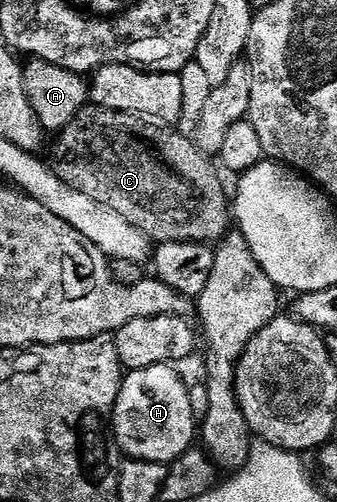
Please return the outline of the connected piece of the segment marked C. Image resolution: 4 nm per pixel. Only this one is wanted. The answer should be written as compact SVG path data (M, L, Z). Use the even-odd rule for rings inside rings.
M91 104L84 108L64 130L58 131L56 138L59 139L56 140L55 147L51 150L52 156L55 157L55 162L53 161L55 174L61 176L61 180L65 180L65 184L69 184L69 188L77 188L77 192L82 192L84 196L97 200L97 204L105 204L105 208L113 208L113 212L118 212L120 216L125 216L125 220L129 220L133 224L133 228L141 228L141 232L145 232L145 236L151 239L152 243L205 242L215 244L226 238L232 229L233 206L229 201L229 190L227 194L226 188L223 187L222 176L224 177L224 175L220 173L217 166L217 171L215 171L215 166L211 163L214 161L208 155L203 154L199 145L188 135L180 134L178 129L168 128L163 124L156 124L154 121L137 114L113 112L112 110L106 110Z

